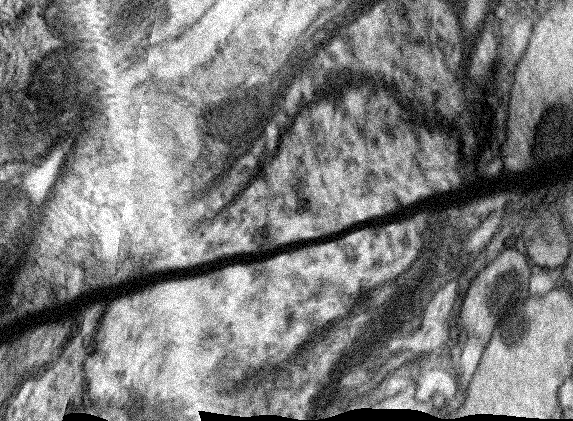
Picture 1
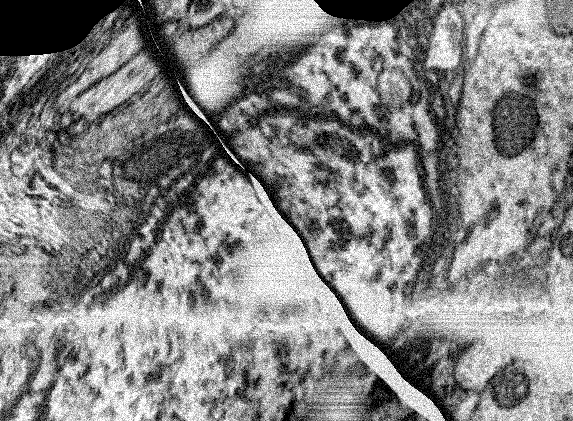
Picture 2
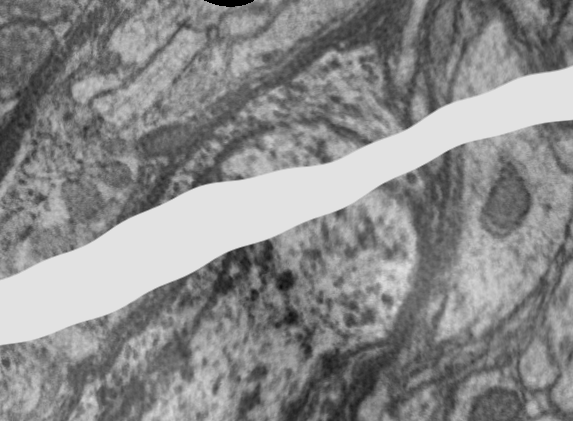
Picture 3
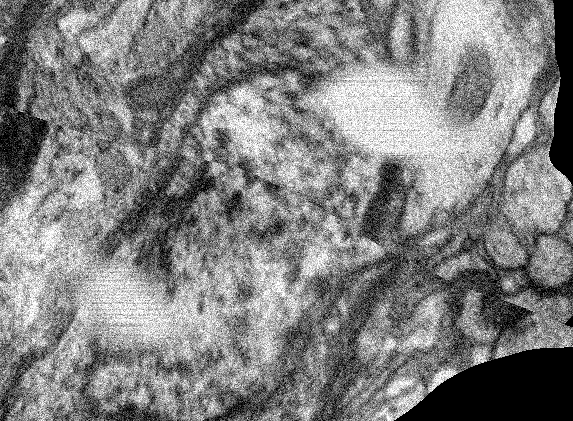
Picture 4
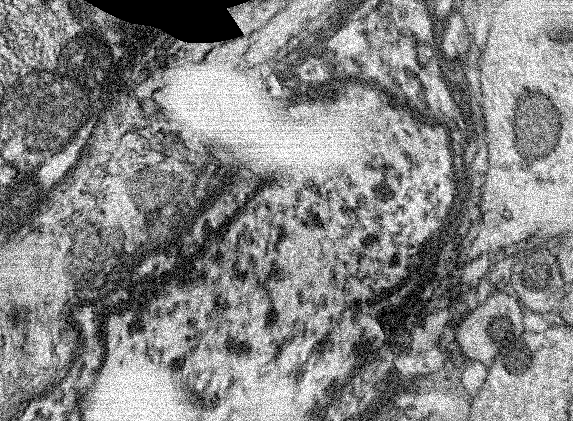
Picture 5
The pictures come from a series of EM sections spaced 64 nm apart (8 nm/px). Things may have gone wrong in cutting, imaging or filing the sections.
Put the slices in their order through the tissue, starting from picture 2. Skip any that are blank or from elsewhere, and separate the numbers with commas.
2, 5, 1, 4, 3

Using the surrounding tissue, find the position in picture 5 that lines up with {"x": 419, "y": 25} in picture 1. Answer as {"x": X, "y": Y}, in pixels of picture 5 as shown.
{"x": 394, "y": 27}

